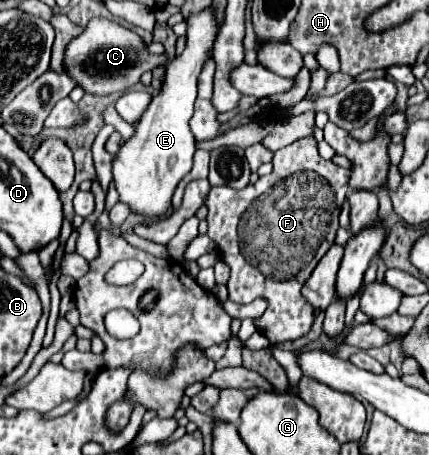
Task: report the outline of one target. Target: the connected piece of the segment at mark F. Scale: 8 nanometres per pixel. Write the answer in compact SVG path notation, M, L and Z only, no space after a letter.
M307 136L275 152L273 172L269 176L261 176L255 184L249 184L243 190L233 190L229 186L215 186L205 198L205 204L209 208L207 236L217 242L223 260L227 254L227 264L231 266L231 278L227 282L229 300L235 304L249 304L257 296L269 300L265 316L253 320L257 332L269 340L269 346L277 346L287 340L293 342L305 336L313 326L315 308L303 298L301 288L305 280L311 276L317 262L335 242L341 204L349 190L347 182L349 182L349 168L335 166L331 160L321 158L317 152L317 140L313 136Z

